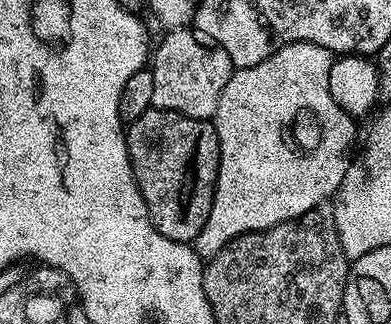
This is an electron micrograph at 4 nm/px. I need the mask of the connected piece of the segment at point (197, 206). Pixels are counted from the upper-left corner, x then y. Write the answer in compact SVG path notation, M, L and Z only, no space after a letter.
M152 107L145 111L145 115L141 115L141 119L130 122L125 132L133 175L157 231L165 235L165 239L194 242L195 237L201 235L201 227L205 227L205 219L209 219L215 180L219 174L219 140L214 124L202 117L190 117L177 111Z

